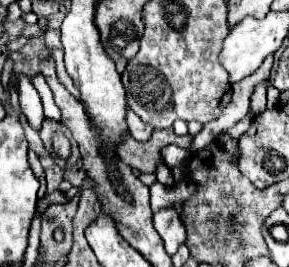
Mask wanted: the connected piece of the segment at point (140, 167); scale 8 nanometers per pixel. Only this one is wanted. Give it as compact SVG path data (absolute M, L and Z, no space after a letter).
M165 128L165 130L155 130L149 142L137 142L131 134L121 142L119 148L119 156L125 164L129 164L135 172L139 174L155 174L159 162L163 162L161 150L169 144L181 146L185 150L191 150L191 142L193 136L185 134L185 136L177 136L173 132L173 128Z

